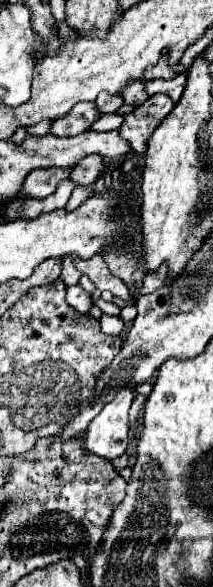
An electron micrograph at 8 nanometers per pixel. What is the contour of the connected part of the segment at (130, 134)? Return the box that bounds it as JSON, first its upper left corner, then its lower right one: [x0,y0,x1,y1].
[119,93,175,155]

